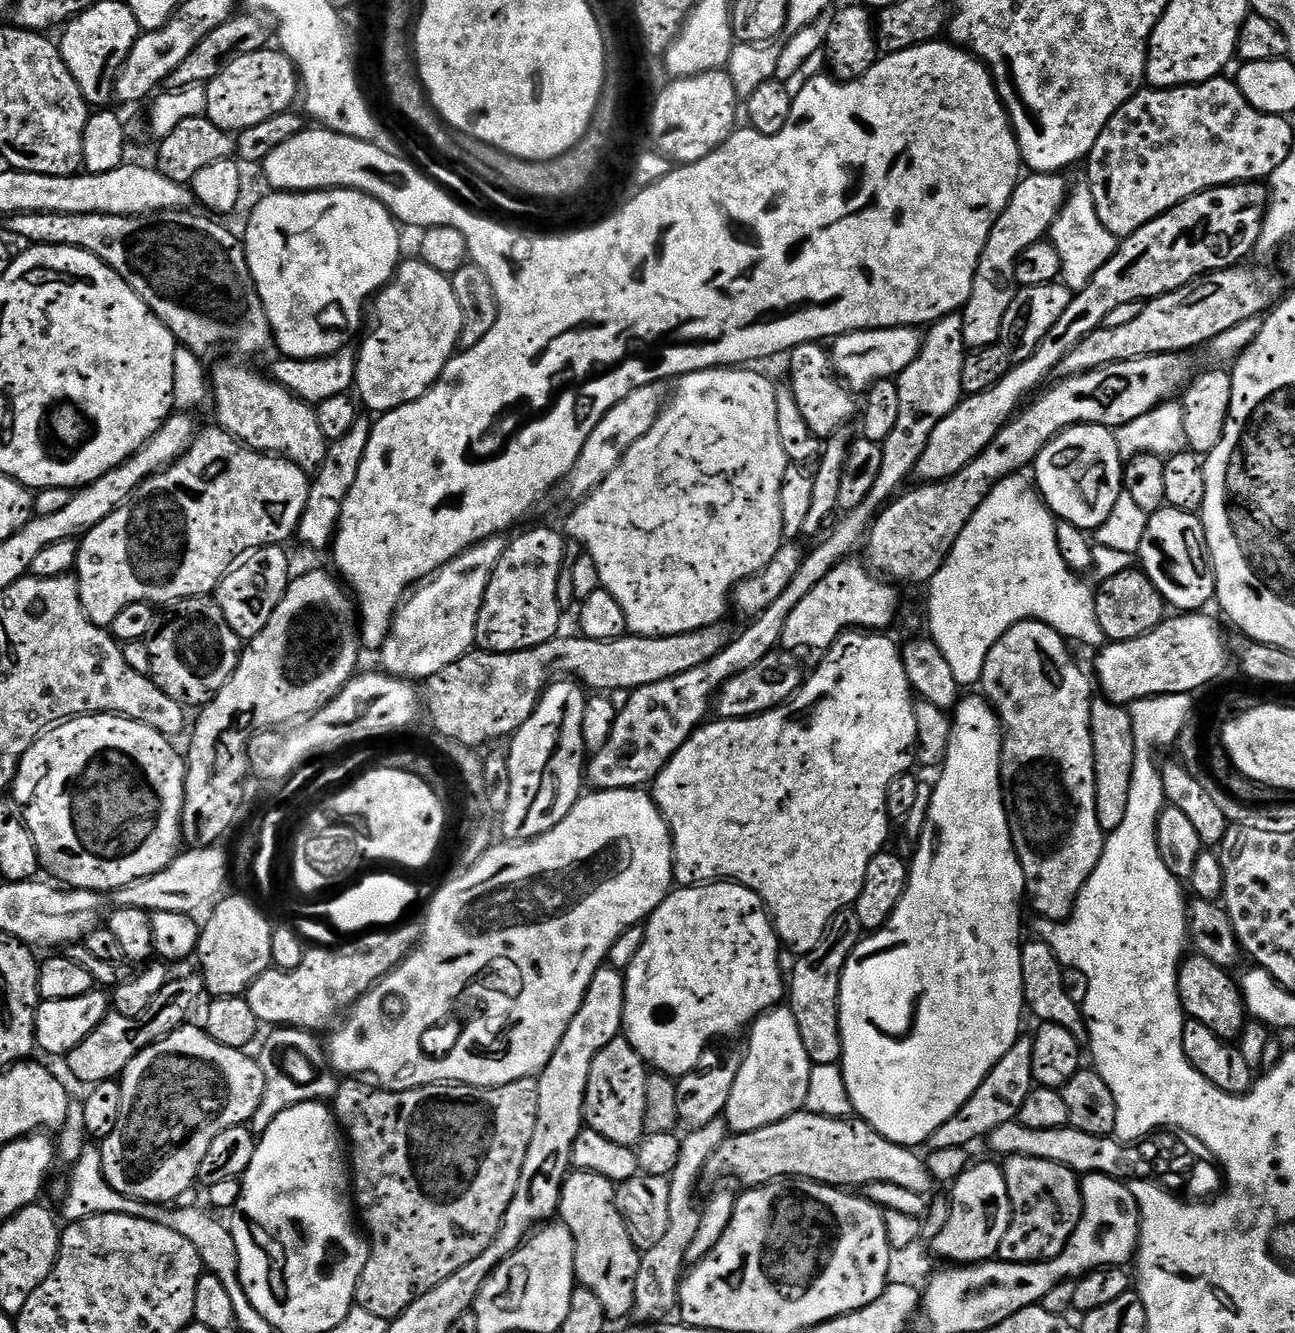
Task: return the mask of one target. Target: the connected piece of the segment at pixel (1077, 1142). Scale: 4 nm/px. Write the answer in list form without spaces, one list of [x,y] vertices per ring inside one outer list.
[[[1019,1119],[1006,1122],[1006,1126],[998,1126],[986,1137],[986,1144],[996,1158],[1025,1156],[1026,1158],[1046,1158],[1050,1162],[1058,1162],[1077,1174],[1106,1174],[1117,1178],[1127,1177],[1129,1149],[1112,1136],[1095,1136],[1082,1134],[1082,1130],[1074,1127],[1055,1128],[1054,1130],[1030,1130],[1030,1126],[1022,1126]]]

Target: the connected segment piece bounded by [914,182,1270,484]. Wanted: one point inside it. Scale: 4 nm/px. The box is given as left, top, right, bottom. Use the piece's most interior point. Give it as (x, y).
(1217, 229)

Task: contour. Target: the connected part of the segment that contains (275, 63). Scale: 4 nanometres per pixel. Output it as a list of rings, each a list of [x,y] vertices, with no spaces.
[[[262,48],[254,54],[234,58],[218,78],[206,85],[206,115],[222,131],[239,134],[250,126],[258,126],[258,122],[266,122],[266,118],[274,118],[274,114],[289,111],[295,105],[292,103],[296,91],[299,93],[301,88],[296,62],[284,52]]]

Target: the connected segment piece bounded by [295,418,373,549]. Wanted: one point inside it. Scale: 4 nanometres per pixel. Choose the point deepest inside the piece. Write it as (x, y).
(327, 491)

